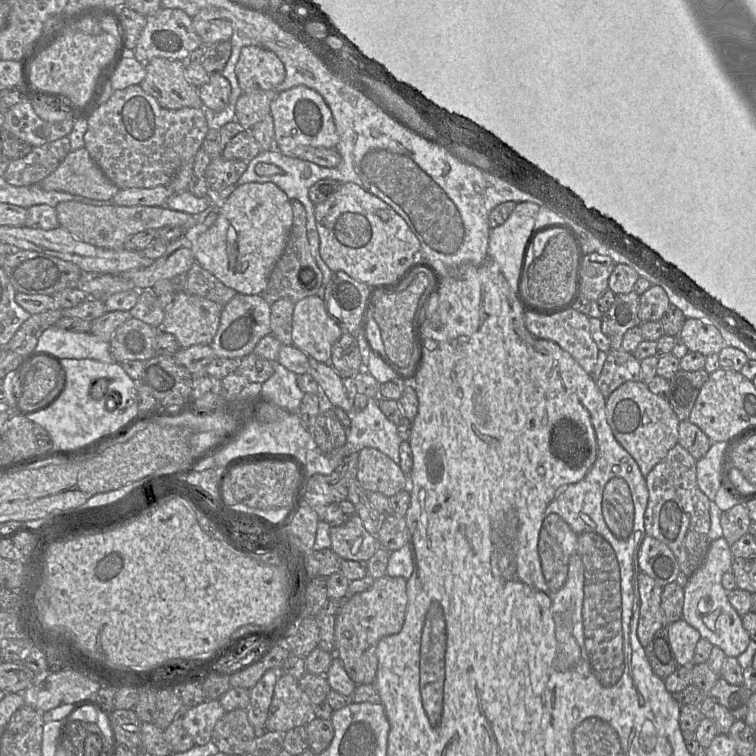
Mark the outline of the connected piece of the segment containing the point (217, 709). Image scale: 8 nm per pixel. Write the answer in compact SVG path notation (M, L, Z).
M218 700L204 701L192 707L184 708L182 724L190 734L195 745L202 746L211 741L212 730L217 721L226 713Z

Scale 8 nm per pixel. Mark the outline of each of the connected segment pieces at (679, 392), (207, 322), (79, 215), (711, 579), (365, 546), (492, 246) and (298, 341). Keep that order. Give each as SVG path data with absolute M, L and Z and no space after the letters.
M705 369L678 370L669 380L668 401L680 422L688 421L696 399L709 376Z
M177 292L164 312L160 330L172 334L181 348L210 345L220 323L222 308L201 296Z
M63 201L55 207L59 225L74 237L88 244L105 249L124 248L126 241L134 234L165 226L176 226L185 232L197 231L196 217L166 206L118 206L115 204L95 206L78 201Z
M726 539L710 543L705 560L700 568L689 577L684 588L683 619L698 630L703 639L719 647L728 658L738 658L751 642L741 617L729 601L729 593L723 588L723 576L732 572L734 557Z
M355 514L345 524L330 527L331 549L343 560L367 562L378 548L376 536L372 536L364 527L360 517Z
M531 202L517 203L502 225L490 229L488 259L500 270L515 293L519 289L523 245L535 225L539 208Z
M318 295L308 296L294 305L292 344L308 357L330 364L333 345L341 338L342 329L328 314Z

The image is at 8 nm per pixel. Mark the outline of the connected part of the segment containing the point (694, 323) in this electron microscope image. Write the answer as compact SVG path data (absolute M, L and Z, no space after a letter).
M686 319L678 335L689 352L701 353L704 356L719 354L726 347L718 329L711 323L700 319Z

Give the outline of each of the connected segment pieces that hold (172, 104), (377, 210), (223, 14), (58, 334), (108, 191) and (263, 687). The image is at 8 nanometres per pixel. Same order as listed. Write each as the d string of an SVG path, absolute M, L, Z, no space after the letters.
M155 57L144 63L146 76L139 84L165 109L201 108L198 88L184 77L185 62Z
M353 182L343 183L325 202L315 205L319 252L333 272L343 271L373 288L393 286L421 258L420 242L405 220L387 203Z
M203 8L192 18L192 24L202 45L227 42L231 39L232 25L228 20L228 13L223 9Z
M51 326L39 337L35 354L45 354L57 361L61 359L93 359L104 363L114 363L110 343L90 332L73 332Z
M85 147L70 151L59 166L39 186L94 200L111 200L120 190L90 157Z
M267 670L258 682L249 689L249 705L246 709L255 735L266 732L265 722L268 717L274 686L278 679L278 670Z

